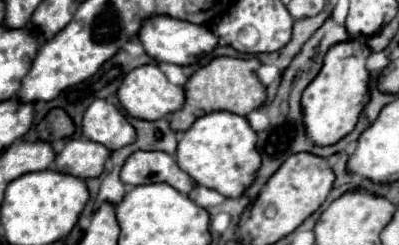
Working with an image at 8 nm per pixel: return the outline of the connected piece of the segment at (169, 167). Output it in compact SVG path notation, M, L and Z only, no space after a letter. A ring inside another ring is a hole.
M135 151L121 169L121 181L127 185L169 183L181 193L193 189L191 177L179 169L177 161L163 151Z

